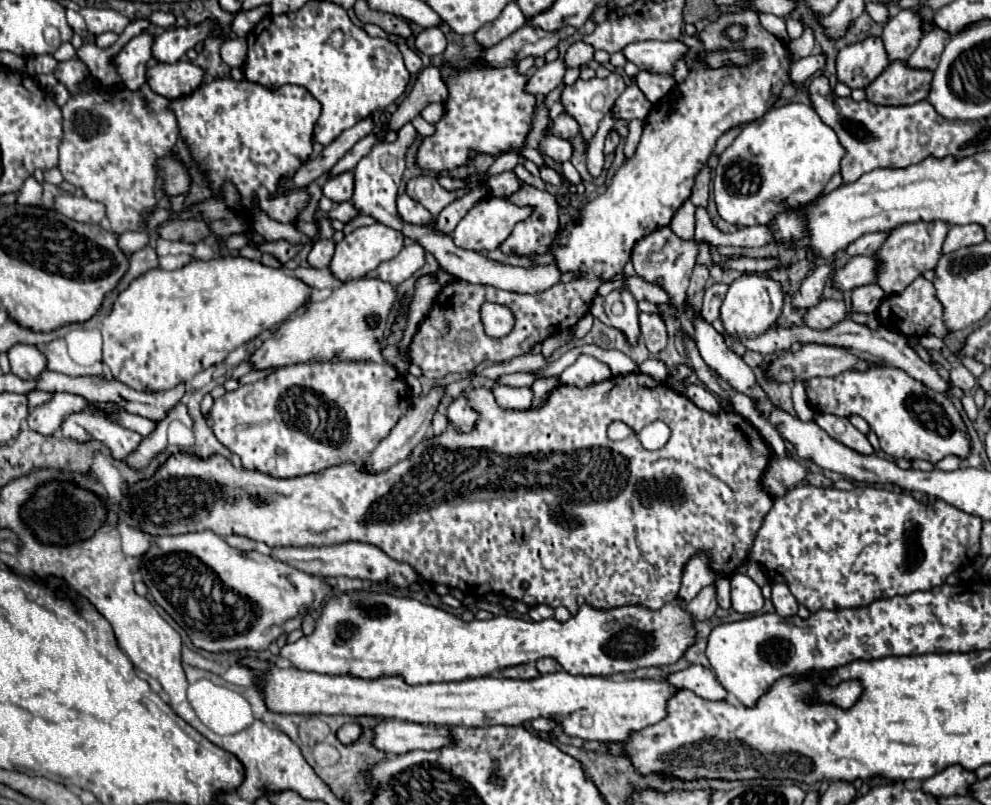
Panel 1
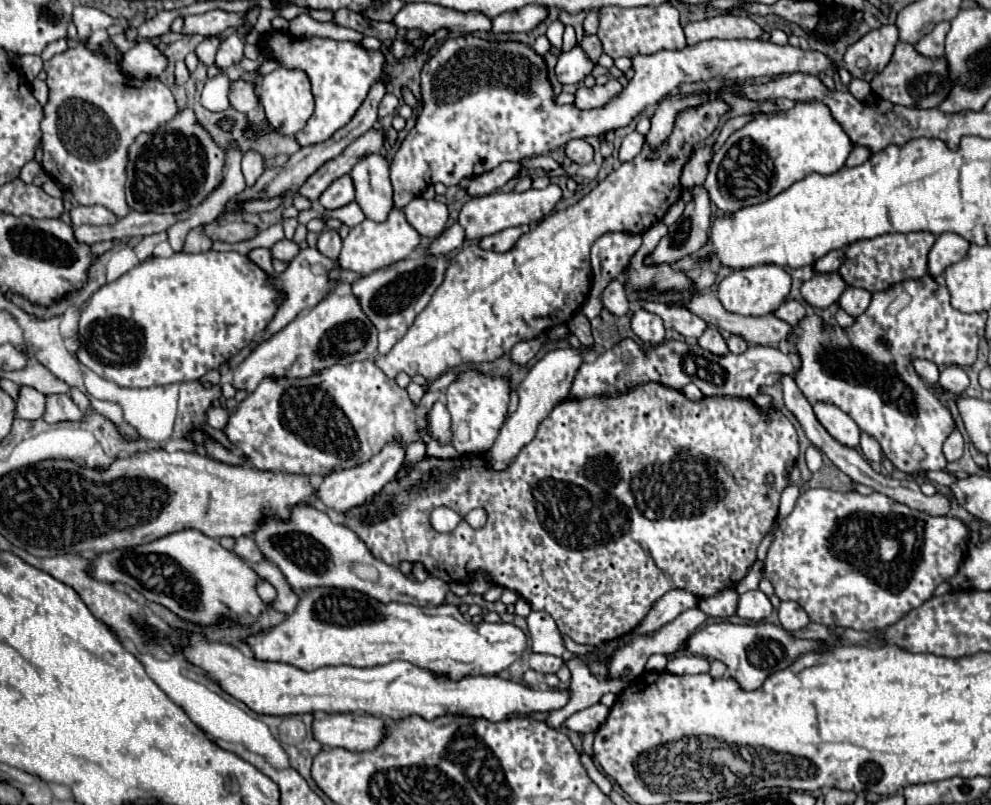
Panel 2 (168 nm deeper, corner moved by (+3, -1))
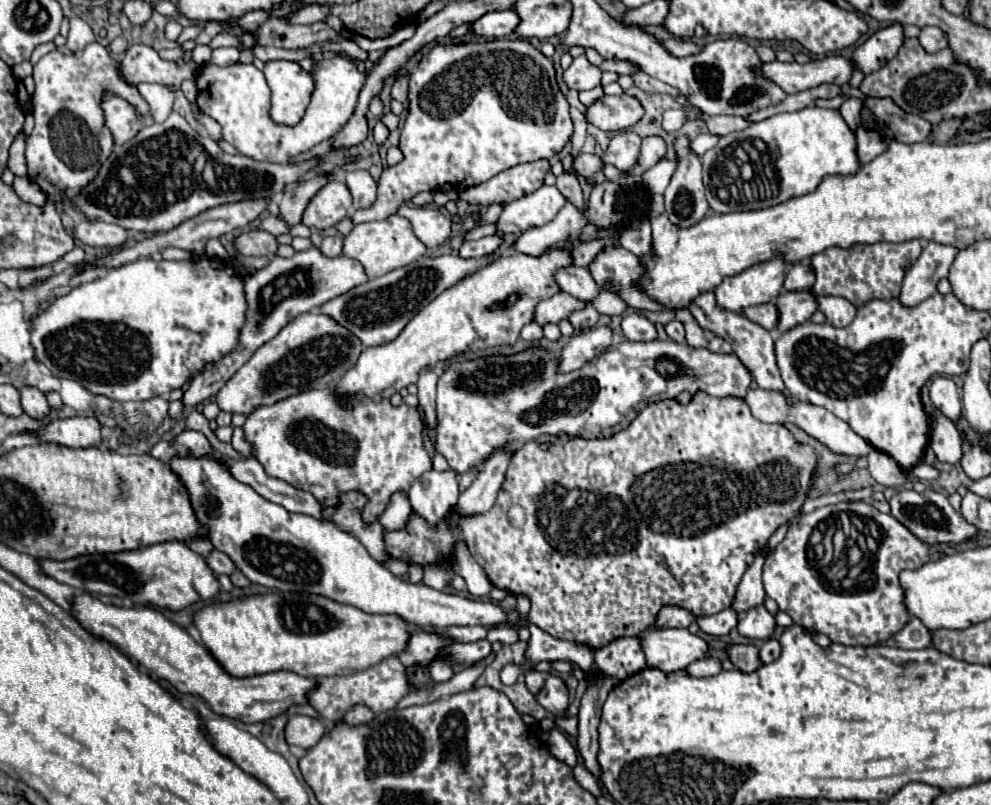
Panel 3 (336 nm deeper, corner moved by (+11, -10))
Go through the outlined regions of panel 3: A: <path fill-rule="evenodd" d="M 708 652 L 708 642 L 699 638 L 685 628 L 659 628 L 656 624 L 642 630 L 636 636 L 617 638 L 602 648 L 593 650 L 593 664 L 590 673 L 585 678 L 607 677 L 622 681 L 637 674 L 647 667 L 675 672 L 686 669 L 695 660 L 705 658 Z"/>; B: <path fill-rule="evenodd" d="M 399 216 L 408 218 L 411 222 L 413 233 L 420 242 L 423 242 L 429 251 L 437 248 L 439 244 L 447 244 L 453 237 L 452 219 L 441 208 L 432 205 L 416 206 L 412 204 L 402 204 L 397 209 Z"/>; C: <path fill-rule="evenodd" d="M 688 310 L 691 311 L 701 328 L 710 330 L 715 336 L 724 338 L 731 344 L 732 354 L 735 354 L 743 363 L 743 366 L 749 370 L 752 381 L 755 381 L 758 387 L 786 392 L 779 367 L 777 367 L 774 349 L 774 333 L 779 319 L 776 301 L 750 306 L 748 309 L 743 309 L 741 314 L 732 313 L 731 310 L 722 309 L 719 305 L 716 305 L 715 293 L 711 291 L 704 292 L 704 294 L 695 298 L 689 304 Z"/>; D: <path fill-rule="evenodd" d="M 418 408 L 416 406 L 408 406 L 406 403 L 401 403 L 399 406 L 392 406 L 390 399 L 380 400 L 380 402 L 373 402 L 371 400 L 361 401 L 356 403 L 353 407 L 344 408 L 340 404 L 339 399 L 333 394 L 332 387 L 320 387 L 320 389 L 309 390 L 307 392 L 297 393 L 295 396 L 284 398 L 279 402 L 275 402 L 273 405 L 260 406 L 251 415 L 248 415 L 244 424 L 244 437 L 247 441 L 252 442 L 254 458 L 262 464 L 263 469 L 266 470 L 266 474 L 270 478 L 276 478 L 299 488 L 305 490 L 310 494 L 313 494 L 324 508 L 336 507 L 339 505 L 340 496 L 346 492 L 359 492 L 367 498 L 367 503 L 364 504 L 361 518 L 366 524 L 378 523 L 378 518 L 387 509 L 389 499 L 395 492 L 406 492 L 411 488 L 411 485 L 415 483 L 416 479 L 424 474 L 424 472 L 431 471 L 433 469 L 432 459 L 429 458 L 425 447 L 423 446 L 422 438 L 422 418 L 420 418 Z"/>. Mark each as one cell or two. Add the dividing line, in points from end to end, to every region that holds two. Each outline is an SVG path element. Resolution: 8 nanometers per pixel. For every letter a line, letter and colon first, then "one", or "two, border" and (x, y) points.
A: two, border (636, 636), (641, 644), (647, 666)
B: one
C: two, border (740, 314), (757, 323), (773, 333)
D: one

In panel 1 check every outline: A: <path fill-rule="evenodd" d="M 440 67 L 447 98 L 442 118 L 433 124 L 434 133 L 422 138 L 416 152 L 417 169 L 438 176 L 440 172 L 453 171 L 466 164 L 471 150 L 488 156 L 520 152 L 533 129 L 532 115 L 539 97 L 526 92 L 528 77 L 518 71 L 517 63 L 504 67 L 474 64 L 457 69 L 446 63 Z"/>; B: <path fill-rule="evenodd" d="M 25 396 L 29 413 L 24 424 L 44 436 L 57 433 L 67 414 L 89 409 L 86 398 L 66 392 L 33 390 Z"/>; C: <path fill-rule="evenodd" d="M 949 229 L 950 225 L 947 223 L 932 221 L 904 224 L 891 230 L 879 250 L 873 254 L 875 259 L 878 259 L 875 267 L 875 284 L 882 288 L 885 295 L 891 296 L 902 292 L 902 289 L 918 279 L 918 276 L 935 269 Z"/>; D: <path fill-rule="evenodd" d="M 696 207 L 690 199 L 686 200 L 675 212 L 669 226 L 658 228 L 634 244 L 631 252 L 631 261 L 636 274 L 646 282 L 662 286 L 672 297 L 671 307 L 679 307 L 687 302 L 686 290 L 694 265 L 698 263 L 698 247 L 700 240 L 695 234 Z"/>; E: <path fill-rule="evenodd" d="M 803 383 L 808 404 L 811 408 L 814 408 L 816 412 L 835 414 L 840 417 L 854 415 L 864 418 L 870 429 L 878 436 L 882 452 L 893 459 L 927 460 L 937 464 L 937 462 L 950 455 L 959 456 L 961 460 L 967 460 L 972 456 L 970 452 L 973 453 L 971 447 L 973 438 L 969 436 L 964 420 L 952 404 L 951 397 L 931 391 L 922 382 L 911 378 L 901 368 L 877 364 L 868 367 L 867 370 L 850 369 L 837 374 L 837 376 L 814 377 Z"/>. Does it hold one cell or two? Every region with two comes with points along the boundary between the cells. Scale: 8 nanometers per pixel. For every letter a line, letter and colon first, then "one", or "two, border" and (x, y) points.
A: one
B: two, border (53, 393), (46, 401), (29, 409)
C: one
D: two, border (668, 227), (684, 239), (689, 239), (692, 236), (695, 237)
E: one

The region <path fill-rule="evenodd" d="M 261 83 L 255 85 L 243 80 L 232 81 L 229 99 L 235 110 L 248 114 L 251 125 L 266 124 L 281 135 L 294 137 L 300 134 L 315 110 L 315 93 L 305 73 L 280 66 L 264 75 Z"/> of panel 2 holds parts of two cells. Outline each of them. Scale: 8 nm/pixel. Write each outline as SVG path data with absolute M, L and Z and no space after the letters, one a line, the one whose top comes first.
M280 66L278 69L264 75L261 83L256 86L257 98L262 104L266 125L281 135L294 137L300 134L315 110L315 93L312 92L311 82L305 73Z
M243 80L232 81L229 92L230 103L235 110L248 114L251 125L266 124L262 104L257 98L255 85Z

